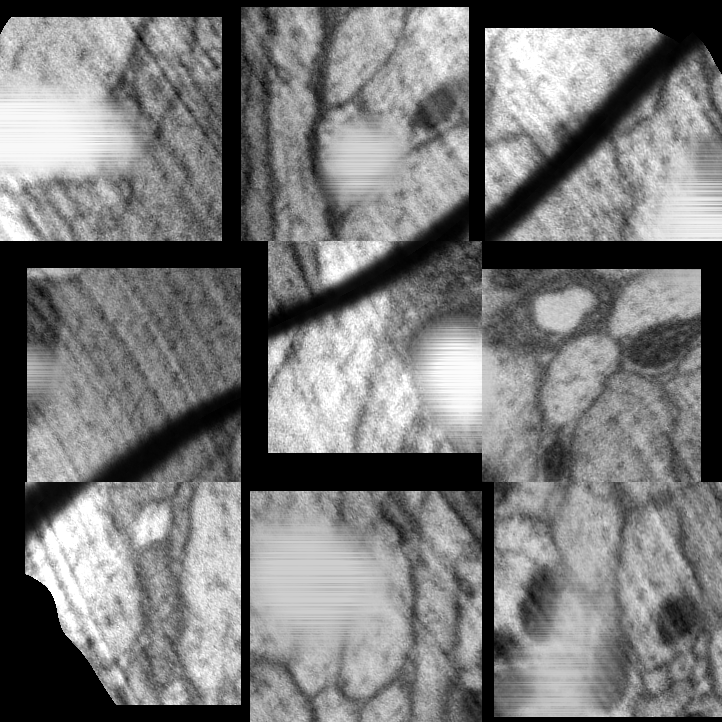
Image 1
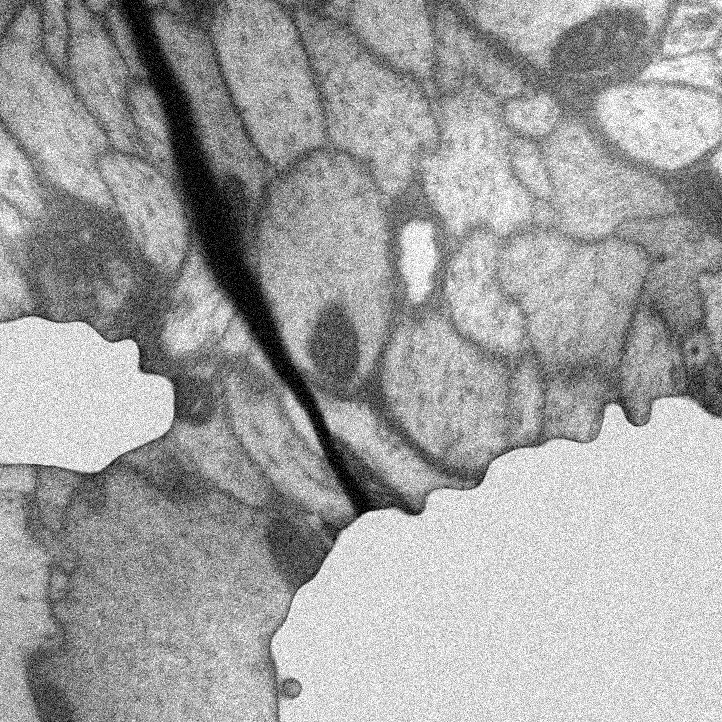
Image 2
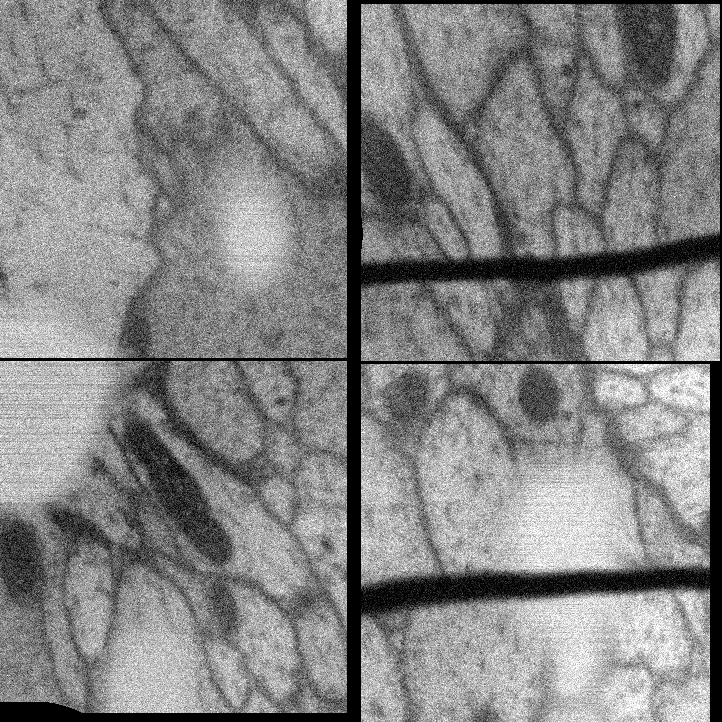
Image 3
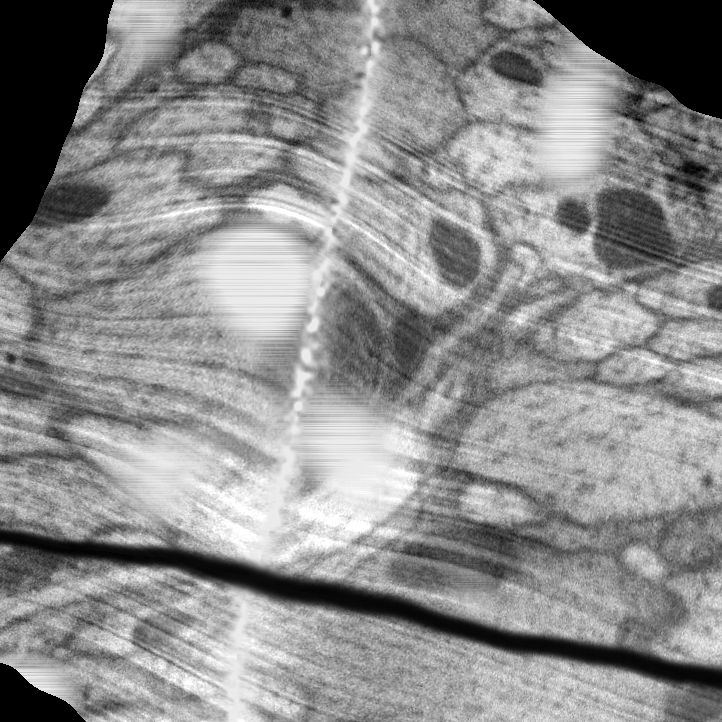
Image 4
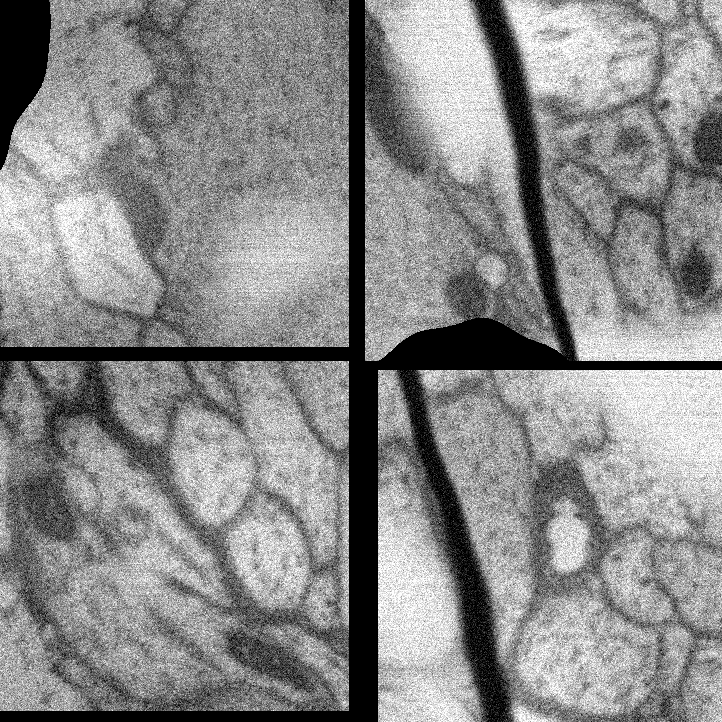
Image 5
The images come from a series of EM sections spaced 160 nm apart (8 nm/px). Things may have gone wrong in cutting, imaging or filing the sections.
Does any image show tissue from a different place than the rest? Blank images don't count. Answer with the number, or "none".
none

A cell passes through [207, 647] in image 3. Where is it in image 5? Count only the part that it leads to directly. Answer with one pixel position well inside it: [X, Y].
[598, 205]

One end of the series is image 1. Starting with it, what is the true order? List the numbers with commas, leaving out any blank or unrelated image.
1, 4, 5, 2, 3

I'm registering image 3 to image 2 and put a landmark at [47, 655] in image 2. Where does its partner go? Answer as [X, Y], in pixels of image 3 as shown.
[136, 256]

